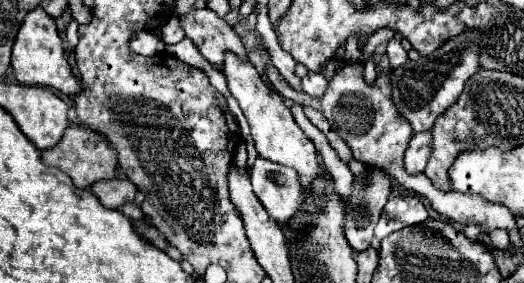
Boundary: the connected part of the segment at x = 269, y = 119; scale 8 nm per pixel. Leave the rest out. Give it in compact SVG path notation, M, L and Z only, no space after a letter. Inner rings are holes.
M234 52L224 54L222 74L226 76L228 90L238 100L244 116L248 118L250 132L252 132L258 154L270 162L278 162L278 164L296 168L302 178L302 186L306 188L306 192L310 192L310 184L312 184L314 176L318 176L318 172L322 172L322 168L318 166L318 152L316 152L312 140L294 122L284 98L262 80L262 76L258 74L258 70L254 68L252 62L240 60L240 56L236 56Z

